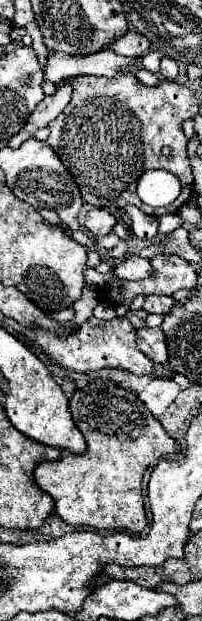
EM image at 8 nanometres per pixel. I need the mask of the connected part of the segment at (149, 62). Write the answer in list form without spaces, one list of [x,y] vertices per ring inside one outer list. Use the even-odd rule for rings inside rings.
[[[149,51],[144,57],[141,58],[141,62],[145,69],[156,73],[160,70],[160,62],[163,55],[158,51]]]

